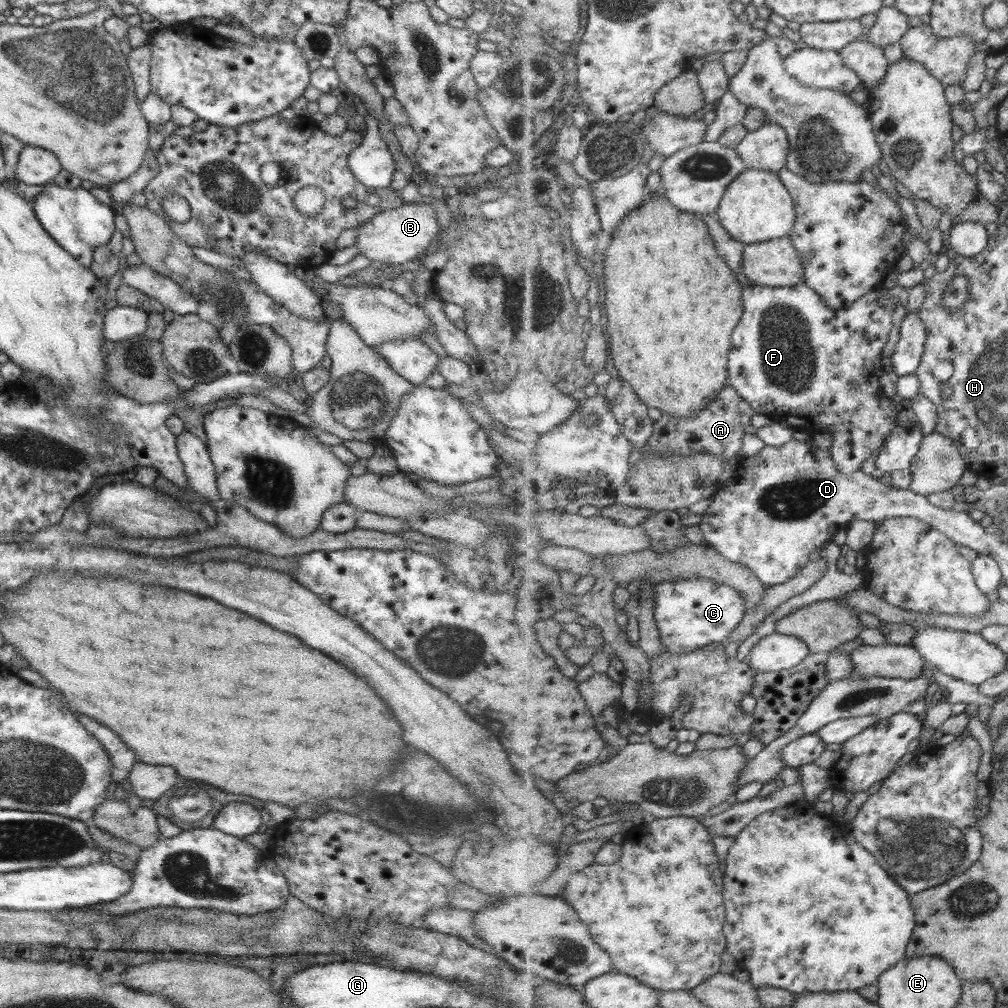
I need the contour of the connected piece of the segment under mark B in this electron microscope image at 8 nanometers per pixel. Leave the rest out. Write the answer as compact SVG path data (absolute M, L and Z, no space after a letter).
M407 204L399 208L391 209L373 215L367 222L360 224L354 245L357 254L361 254L371 260L391 265L405 264L425 255L428 244L435 240L441 230L435 219L435 211L432 206Z

